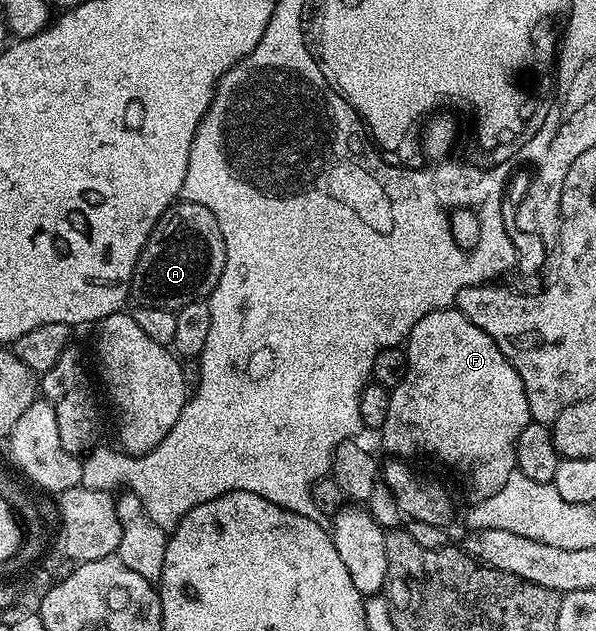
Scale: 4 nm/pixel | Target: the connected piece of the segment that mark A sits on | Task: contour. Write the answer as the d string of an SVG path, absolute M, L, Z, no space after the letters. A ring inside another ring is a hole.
M177 200L158 220L142 248L140 259L136 261L136 270L132 274L130 294L133 299L137 298L135 301L139 305L175 312L186 304L209 298L222 276L225 264L226 244L222 240L222 228L218 228L218 220L214 220L214 212L210 212L210 208L202 208L202 204Z

